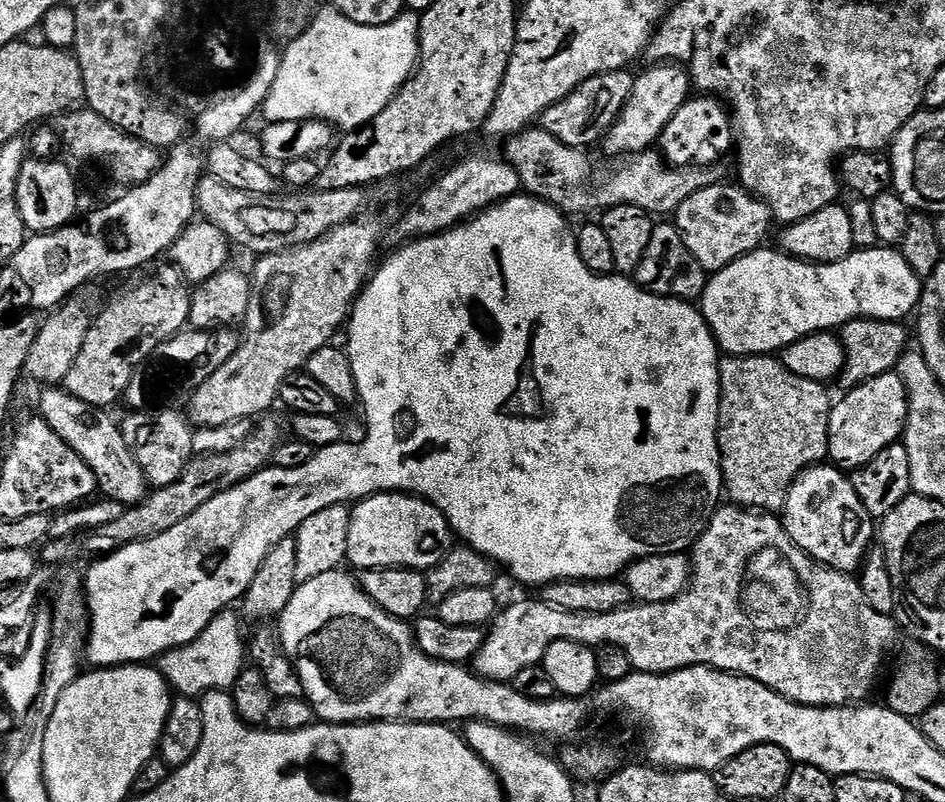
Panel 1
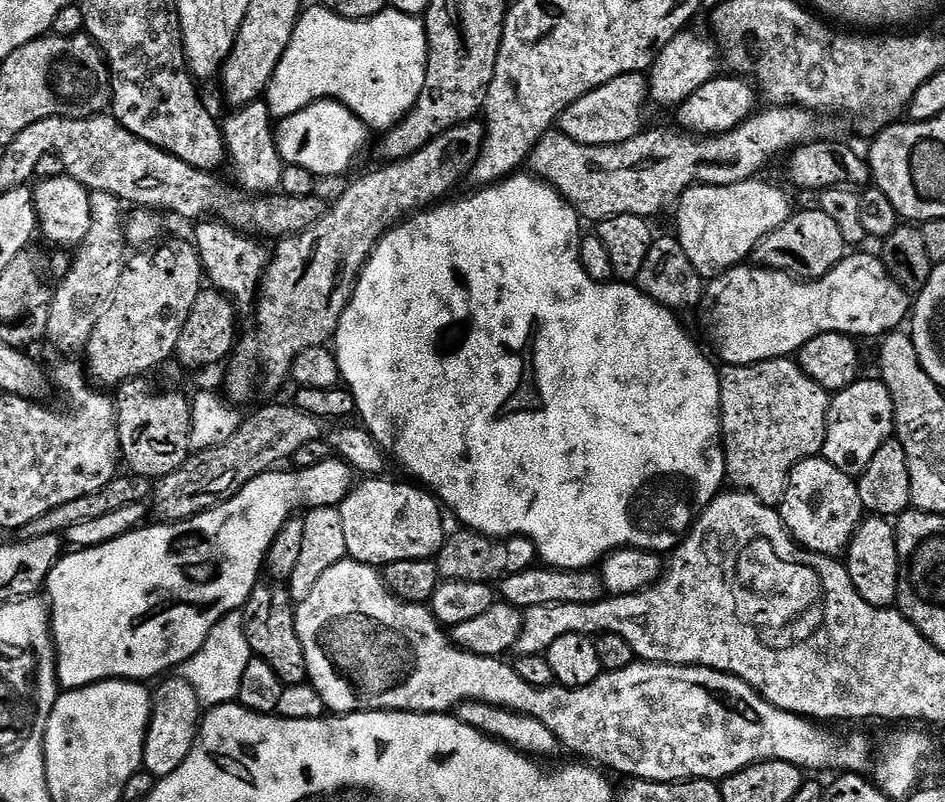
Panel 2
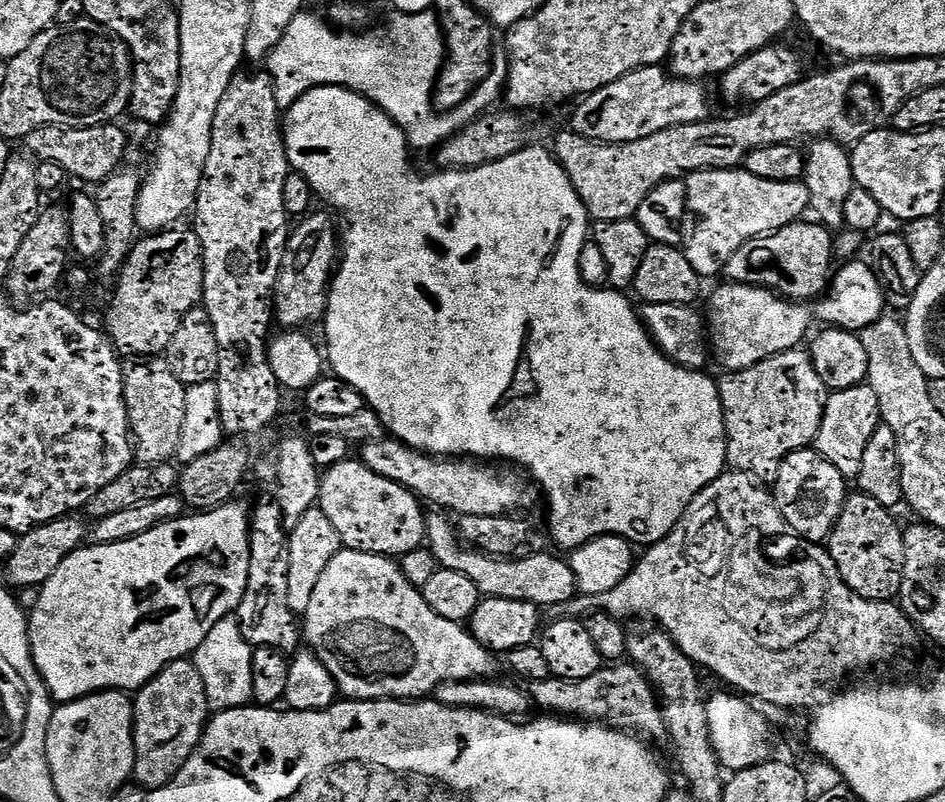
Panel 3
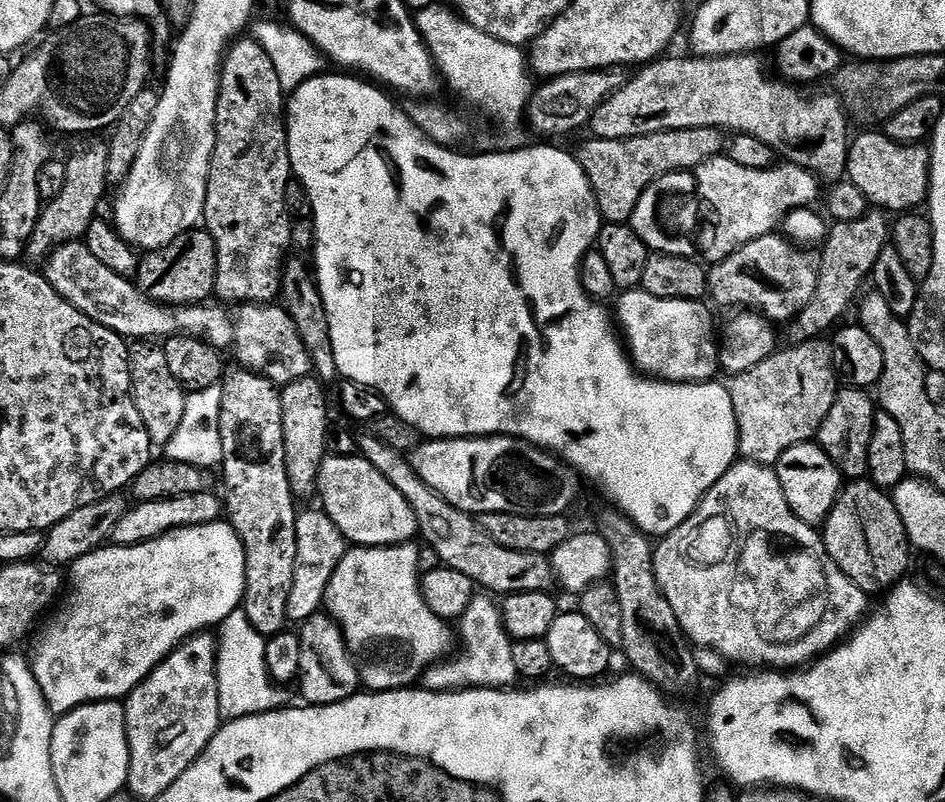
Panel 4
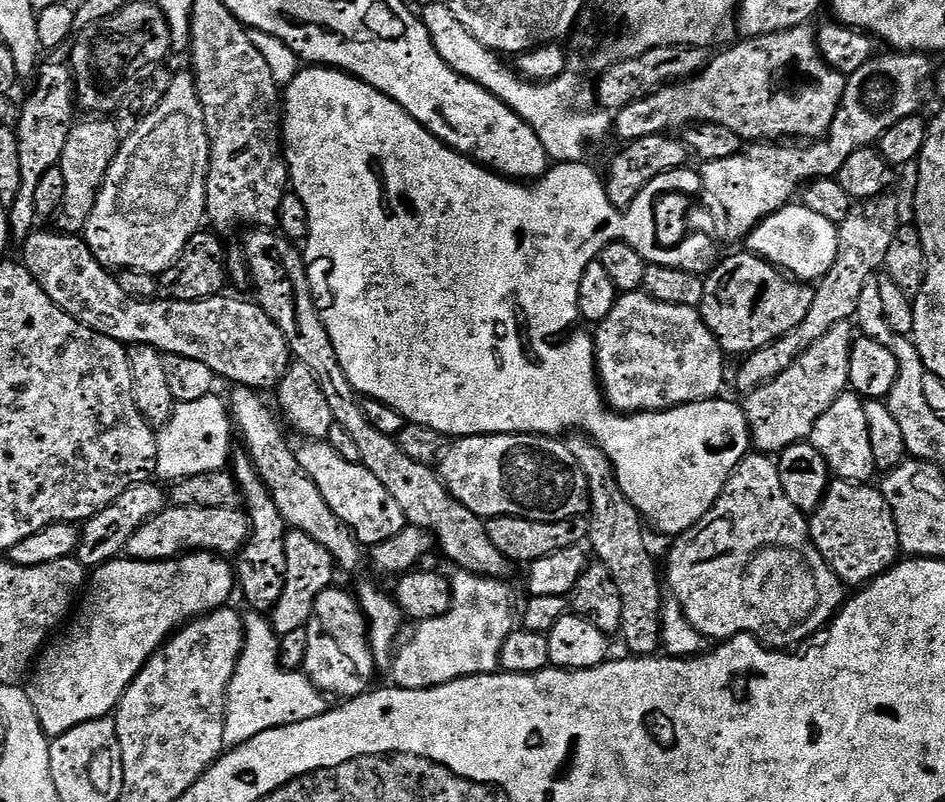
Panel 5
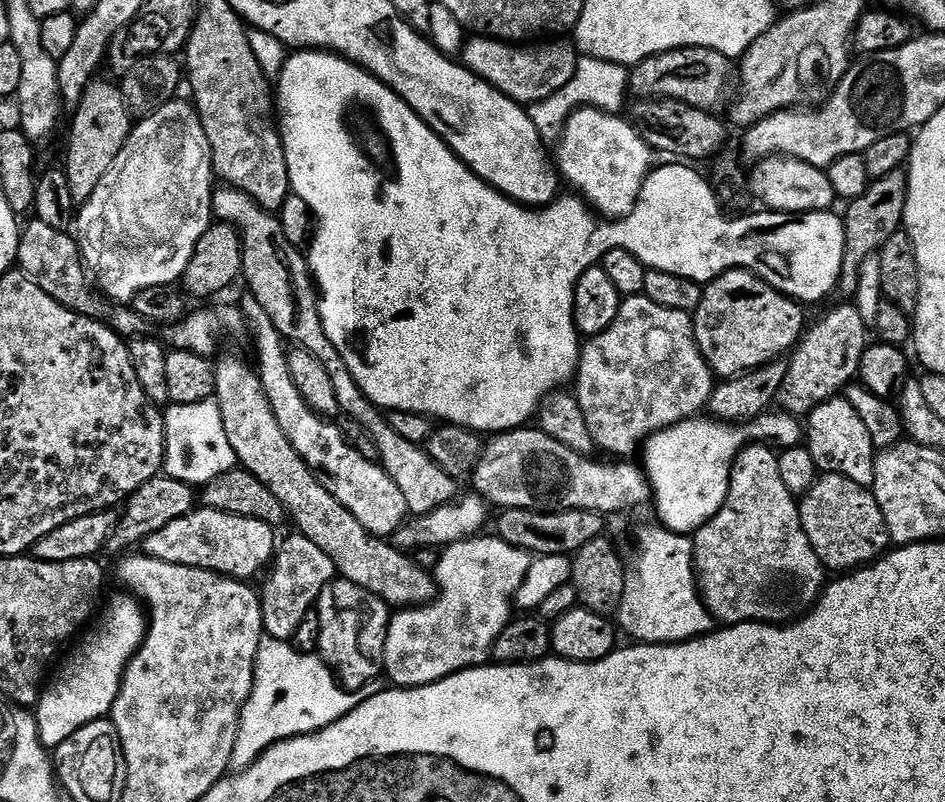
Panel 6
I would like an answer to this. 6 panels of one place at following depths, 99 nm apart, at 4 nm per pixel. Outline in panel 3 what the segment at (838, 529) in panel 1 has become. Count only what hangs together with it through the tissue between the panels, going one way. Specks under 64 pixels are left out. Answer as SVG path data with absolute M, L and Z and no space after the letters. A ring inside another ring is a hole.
M811 447L801 448L792 452L780 464L779 472L775 473L776 488L774 495L776 505L784 521L792 527L792 531L801 541L810 544L820 544L827 541L836 529L840 515L844 510L844 503L850 495L846 478L833 464L826 462L826 458Z

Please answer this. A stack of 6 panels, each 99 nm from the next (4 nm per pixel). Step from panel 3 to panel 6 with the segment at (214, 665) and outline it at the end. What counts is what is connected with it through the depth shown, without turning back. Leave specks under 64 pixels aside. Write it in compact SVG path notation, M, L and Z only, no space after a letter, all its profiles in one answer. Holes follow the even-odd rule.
M265 638L256 655L252 693L240 712L238 738L229 769L243 772L270 746L295 736L321 732L356 709L358 696L336 679L336 673L311 652L301 652L289 641Z

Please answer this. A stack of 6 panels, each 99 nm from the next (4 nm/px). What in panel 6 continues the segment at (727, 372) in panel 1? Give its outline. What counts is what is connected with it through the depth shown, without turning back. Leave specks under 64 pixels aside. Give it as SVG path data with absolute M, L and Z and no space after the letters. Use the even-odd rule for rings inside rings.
M844 302L841 308L826 313L811 328L812 325L803 333L802 343L790 356L788 377L778 397L779 407L785 412L807 414L825 400L833 399L839 388L847 389L857 379L862 354L870 343L869 325L852 302Z

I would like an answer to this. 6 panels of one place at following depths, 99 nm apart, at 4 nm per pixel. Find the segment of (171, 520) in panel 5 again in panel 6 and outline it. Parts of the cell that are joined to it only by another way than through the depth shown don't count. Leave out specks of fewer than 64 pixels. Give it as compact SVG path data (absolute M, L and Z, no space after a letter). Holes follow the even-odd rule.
M200 506L182 518L174 518L162 530L154 530L142 541L142 552L162 562L174 562L174 566L201 568L217 576L248 582L273 563L278 536L272 532L273 525L258 522L253 516L235 516Z

